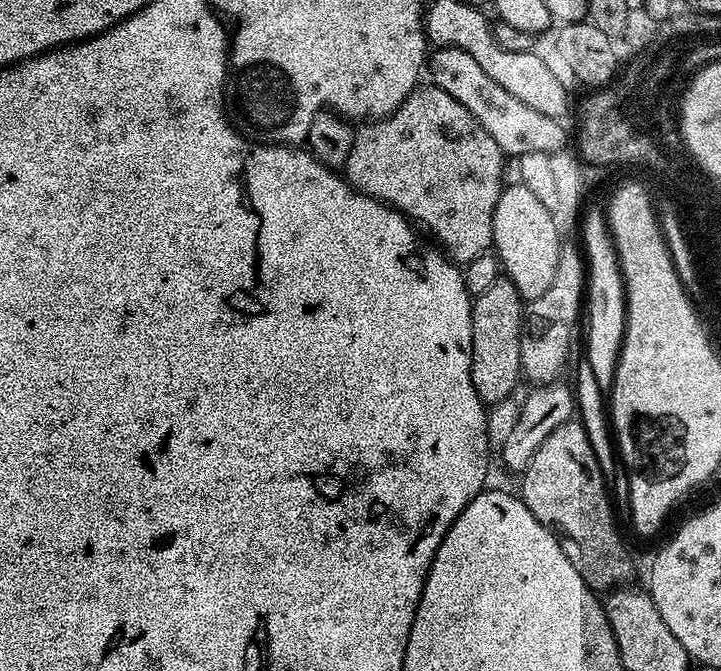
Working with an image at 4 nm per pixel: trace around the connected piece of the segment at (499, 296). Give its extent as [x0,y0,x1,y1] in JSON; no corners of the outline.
[471,274,524,405]

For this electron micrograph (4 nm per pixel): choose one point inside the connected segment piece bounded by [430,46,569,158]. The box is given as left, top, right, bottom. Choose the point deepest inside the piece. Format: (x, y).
(519, 130)

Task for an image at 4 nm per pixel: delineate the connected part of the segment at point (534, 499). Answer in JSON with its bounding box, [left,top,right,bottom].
[518,418,632,590]

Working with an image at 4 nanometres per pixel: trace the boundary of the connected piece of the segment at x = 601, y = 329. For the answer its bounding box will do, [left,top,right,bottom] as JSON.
[580,207,627,390]

